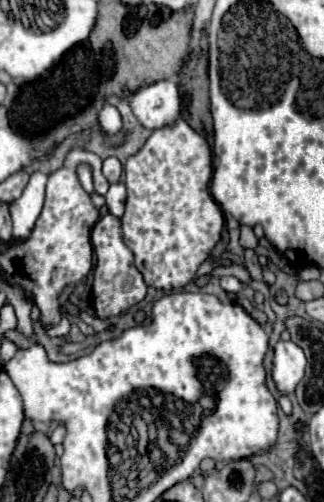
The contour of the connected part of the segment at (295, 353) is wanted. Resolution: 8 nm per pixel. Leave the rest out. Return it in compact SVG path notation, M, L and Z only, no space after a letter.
M278 341L274 347L274 367L272 367L272 379L276 383L276 389L284 395L292 393L296 385L300 383L306 369L306 357L302 355L302 349L292 341Z

